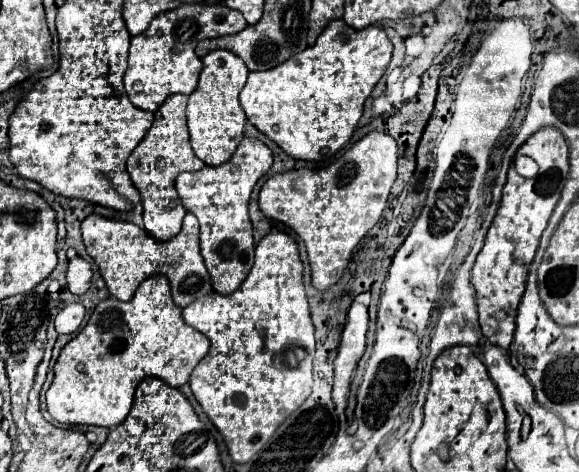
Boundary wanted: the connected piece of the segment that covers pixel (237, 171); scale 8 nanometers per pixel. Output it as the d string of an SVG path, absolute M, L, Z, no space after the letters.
M244 138L234 156L220 166L204 166L196 172L184 172L176 178L178 196L188 212L200 222L200 252L218 294L232 294L248 276L254 264L252 222L248 218L248 200L254 184L270 170L272 152L260 140Z

